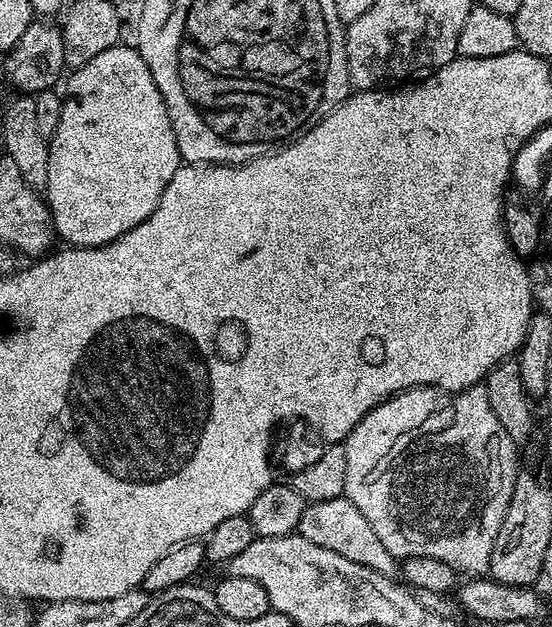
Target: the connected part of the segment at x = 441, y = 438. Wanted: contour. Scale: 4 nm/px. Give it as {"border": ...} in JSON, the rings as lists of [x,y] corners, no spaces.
{"border":[[[484,386],[464,388],[462,392],[445,392],[442,388],[407,388],[371,409],[357,423],[355,430],[351,430],[351,434],[343,443],[347,454],[347,482],[344,497],[359,508],[375,533],[379,534],[379,542],[383,542],[383,546],[387,546],[387,550],[391,550],[393,556],[437,558],[442,562],[447,562],[447,565],[455,568],[458,573],[469,572],[465,574],[473,578],[488,573],[491,550],[495,546],[499,526],[503,526],[503,514],[507,514],[507,506],[511,502],[515,478],[519,471],[519,465],[517,465],[519,448],[511,442],[511,434],[503,430],[503,422],[495,418],[495,410],[491,410],[491,402],[487,398],[487,390]]]}

